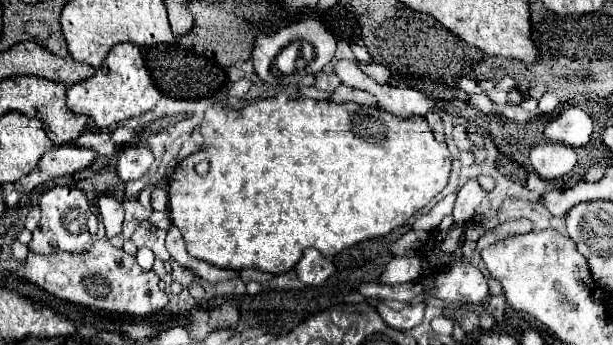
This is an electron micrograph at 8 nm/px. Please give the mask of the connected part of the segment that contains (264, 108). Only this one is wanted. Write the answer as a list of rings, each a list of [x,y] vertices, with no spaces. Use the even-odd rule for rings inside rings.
[[[282,92],[277,96],[255,100],[249,106],[235,110],[229,106],[227,100],[221,100],[221,102],[215,102],[205,112],[205,118],[201,122],[201,134],[205,138],[205,148],[201,152],[187,156],[183,162],[179,162],[175,166],[173,174],[167,176],[167,184],[169,184],[167,210],[171,212],[171,222],[181,230],[181,234],[185,238],[185,248],[193,258],[205,260],[219,268],[231,268],[231,270],[257,268],[257,270],[271,272],[271,274],[283,274],[283,272],[289,272],[301,260],[305,248],[317,248],[325,256],[335,256],[341,250],[345,250],[353,244],[359,244],[367,238],[385,236],[391,230],[403,226],[415,212],[425,208],[447,186],[449,172],[451,172],[451,152],[449,152],[447,144],[437,142],[433,138],[433,132],[423,116],[397,120],[393,114],[389,114],[381,108],[367,108],[367,106],[359,106],[355,102],[335,104],[329,100],[288,98],[287,94]],[[201,160],[207,160],[211,164],[211,168],[205,176],[195,174],[195,164]]]

